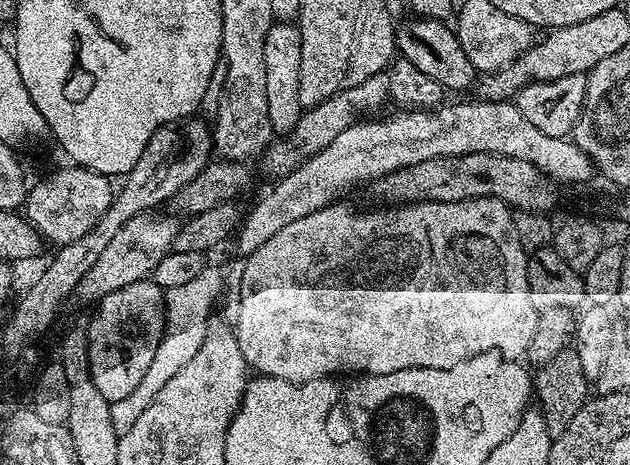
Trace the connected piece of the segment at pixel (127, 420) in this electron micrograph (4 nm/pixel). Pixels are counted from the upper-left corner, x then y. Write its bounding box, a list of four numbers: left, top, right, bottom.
[110,264,222,436]

